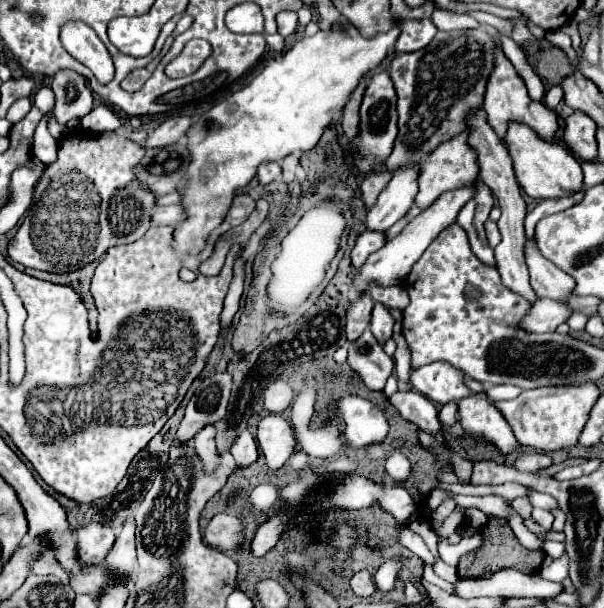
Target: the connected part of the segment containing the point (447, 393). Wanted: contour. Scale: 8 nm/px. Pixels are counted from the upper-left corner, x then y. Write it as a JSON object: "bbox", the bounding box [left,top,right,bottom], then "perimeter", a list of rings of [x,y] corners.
{"bbox":[411,361,471,405],"perimeter":[[[435,361],[417,371],[411,371],[411,385],[415,387],[415,391],[439,405],[461,401],[471,395],[469,387],[465,385],[463,371],[447,361]]]}

